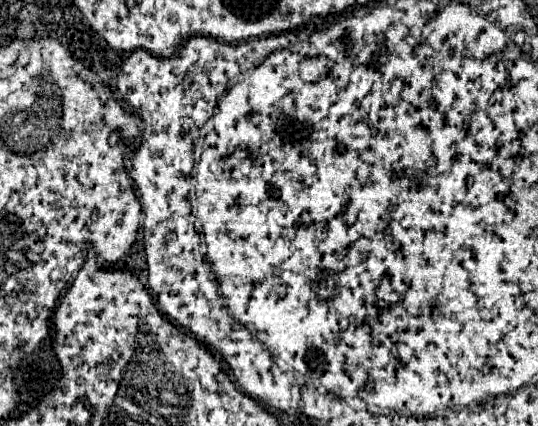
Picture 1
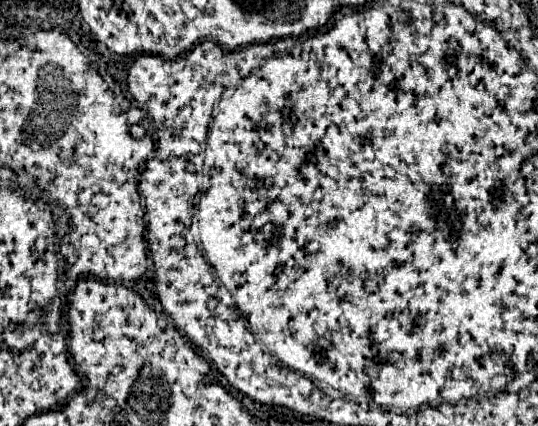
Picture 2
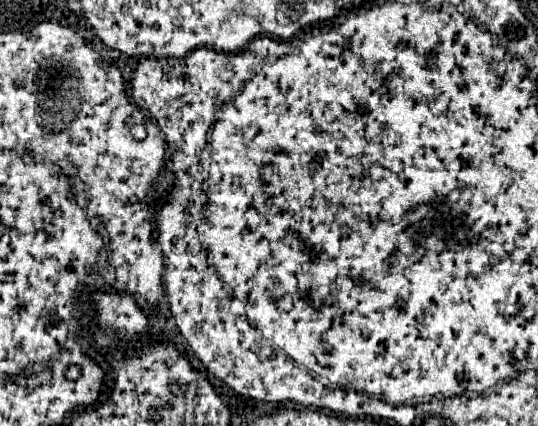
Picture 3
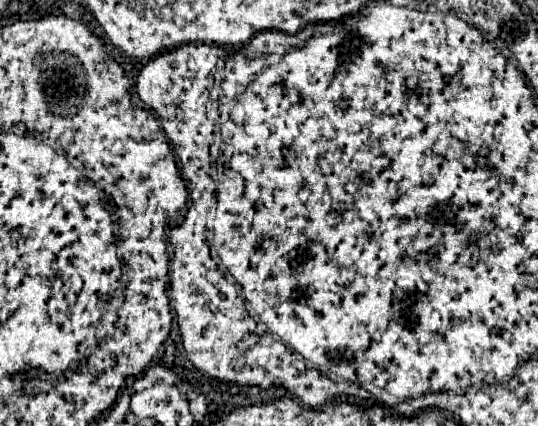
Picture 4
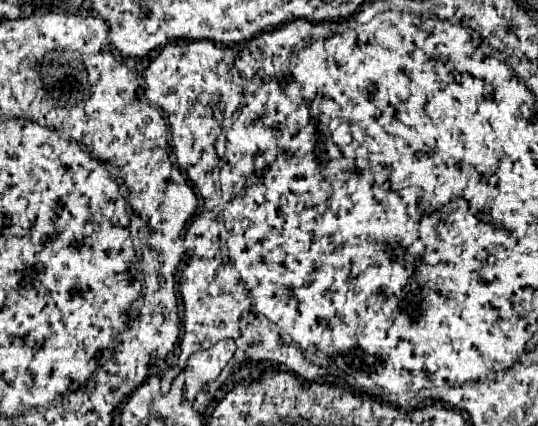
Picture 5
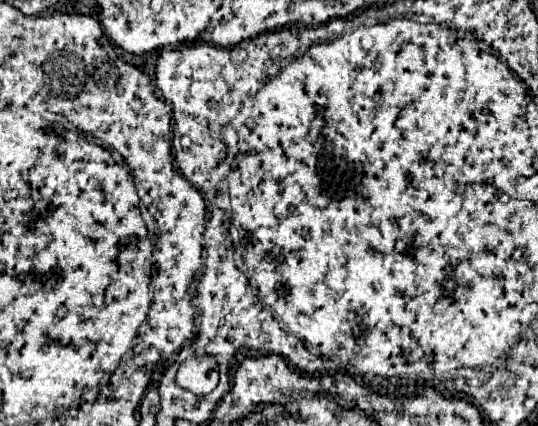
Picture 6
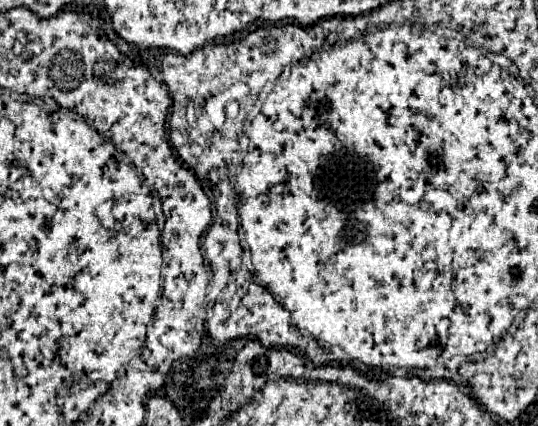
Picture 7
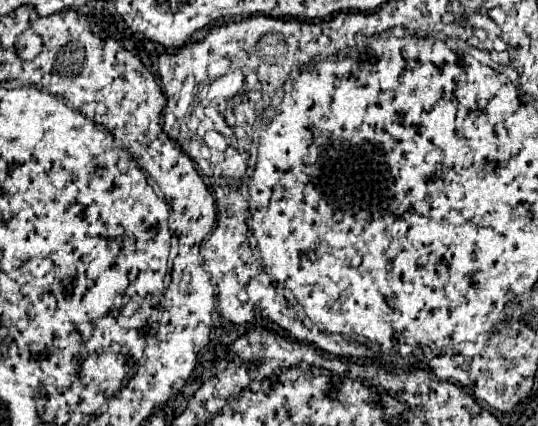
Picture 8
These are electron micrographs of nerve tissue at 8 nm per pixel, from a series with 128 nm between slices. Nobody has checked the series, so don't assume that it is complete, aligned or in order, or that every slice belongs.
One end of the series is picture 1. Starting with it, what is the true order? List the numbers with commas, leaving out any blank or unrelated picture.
1, 2, 3, 4, 5, 6, 7, 8

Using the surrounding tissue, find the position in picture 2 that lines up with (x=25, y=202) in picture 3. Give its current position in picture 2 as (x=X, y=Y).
(x=25, y=202)

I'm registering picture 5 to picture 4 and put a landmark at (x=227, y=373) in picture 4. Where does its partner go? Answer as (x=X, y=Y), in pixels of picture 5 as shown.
(x=227, y=373)

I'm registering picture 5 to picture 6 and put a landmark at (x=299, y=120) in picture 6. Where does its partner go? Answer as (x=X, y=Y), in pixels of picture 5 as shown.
(x=299, y=120)

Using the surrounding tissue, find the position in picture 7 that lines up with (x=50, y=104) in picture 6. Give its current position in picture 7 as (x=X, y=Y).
(x=50, y=104)

